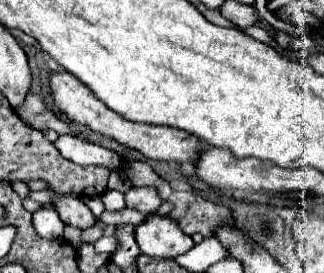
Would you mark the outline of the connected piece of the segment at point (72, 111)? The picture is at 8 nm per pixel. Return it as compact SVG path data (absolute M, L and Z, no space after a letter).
M53 73L51 77L51 91L55 97L55 105L75 123L87 125L91 127L95 133L107 135L115 141L119 141L121 145L127 145L139 153L143 153L145 157L151 159L159 159L159 161L175 161L175 163L195 163L199 159L199 153L203 149L199 137L195 137L193 133L175 129L175 127L161 127L161 125L147 125L147 123L135 123L135 121L127 121L125 117L119 117L119 113L107 109L107 105L103 105L103 101L99 101L83 83L79 83L71 73Z

